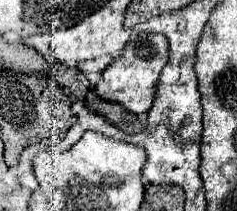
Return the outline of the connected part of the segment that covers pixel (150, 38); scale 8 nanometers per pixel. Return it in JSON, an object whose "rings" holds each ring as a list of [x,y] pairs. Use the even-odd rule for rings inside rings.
{"rings":[[[142,34],[136,40],[130,40],[124,52],[112,60],[112,64],[104,70],[102,82],[96,84],[96,94],[104,100],[118,102],[126,110],[134,114],[144,114],[150,110],[150,102],[154,100],[154,84],[158,82],[160,70],[168,62],[168,40],[162,34]]]}

